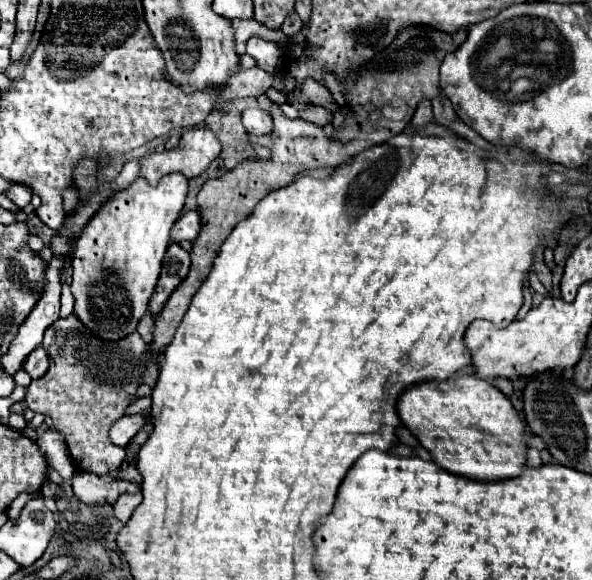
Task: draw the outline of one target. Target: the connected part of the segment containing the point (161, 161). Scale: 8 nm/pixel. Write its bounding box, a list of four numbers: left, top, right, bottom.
[139,130,221,184]

